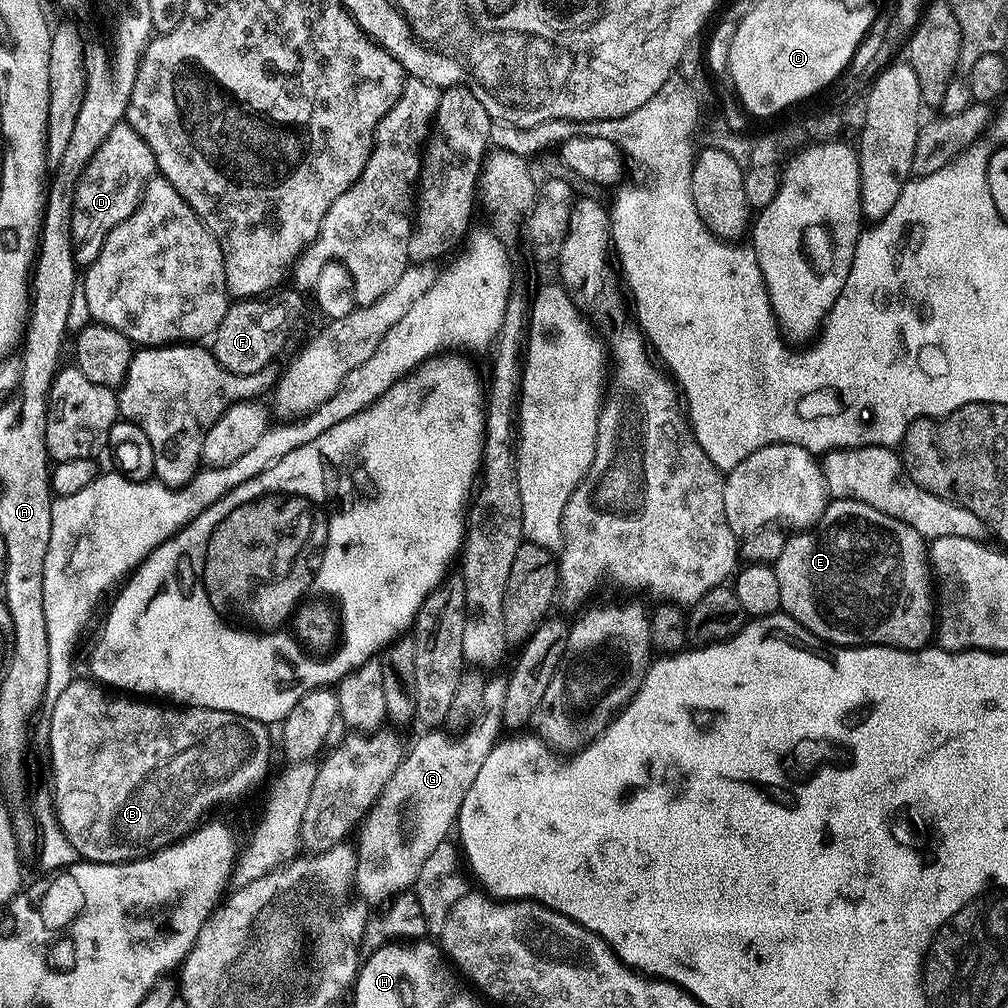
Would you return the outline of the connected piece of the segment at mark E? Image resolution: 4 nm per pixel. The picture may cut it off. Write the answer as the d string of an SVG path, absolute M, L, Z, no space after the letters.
M832 500L811 530L797 532L800 532L797 536L787 537L781 556L774 561L783 615L797 620L804 629L813 632L829 646L879 646L901 648L907 652L929 647L934 636L934 580L930 575L930 552L924 537L919 536L910 526L882 514L882 510L874 510L874 506L866 506L857 500Z

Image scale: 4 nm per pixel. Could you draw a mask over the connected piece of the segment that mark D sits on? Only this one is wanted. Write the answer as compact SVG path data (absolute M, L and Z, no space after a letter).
M126 122L114 126L90 158L74 194L72 244L77 265L93 264L100 256L110 230L130 218L132 211L140 204L145 186L157 172L156 159L144 139Z

